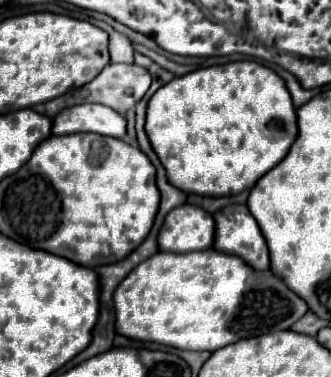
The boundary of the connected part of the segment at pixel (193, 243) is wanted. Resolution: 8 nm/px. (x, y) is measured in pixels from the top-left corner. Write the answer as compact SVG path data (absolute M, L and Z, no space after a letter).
M180 205L172 209L158 233L158 251L166 253L190 253L194 249L210 249L214 243L214 219L200 207Z

